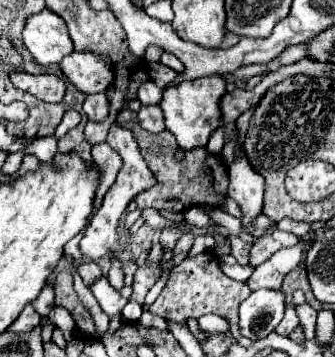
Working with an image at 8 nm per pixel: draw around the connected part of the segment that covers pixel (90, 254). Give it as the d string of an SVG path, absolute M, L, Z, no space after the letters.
M115 119L115 121L111 123L111 127L109 127L107 143L121 155L123 167L121 167L121 171L119 171L115 183L113 183L113 185L109 187L109 191L105 193L101 207L99 207L97 213L93 215L93 219L91 219L89 227L85 229L85 235L83 235L81 243L79 243L79 249L81 249L83 257L87 257L87 259L91 259L91 261L99 261L99 259L103 259L103 257L107 257L107 255L111 255L111 261L117 261L117 259L115 259L115 249L117 249L117 245L119 245L119 241L121 241L121 239L119 239L121 215L127 211L129 203L131 203L139 193L143 193L143 189L151 189L151 187L157 183L157 179L153 177L151 169L145 165L145 159L143 159L141 153L139 153L139 147L137 147L137 141L135 141L133 131L127 129L127 127L123 127L123 125L119 125L117 119Z

